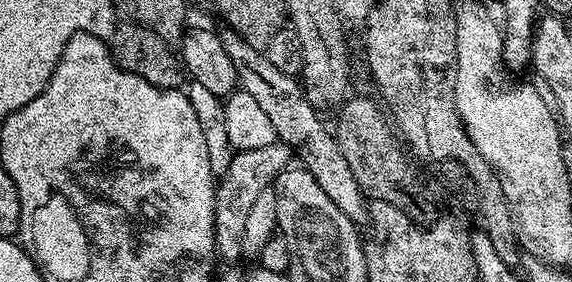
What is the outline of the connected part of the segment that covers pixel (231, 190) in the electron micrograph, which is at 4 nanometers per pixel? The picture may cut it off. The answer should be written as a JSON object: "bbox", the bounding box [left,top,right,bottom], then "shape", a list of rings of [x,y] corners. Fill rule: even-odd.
{"bbox":[215,143,292,261],"shape":[[[282,143],[244,149],[232,156],[229,167],[218,178],[215,186],[215,252],[220,258],[223,256],[227,261],[235,261],[241,257],[245,218],[249,216],[257,195],[268,189],[280,172],[292,164],[291,157],[291,146]]]}

